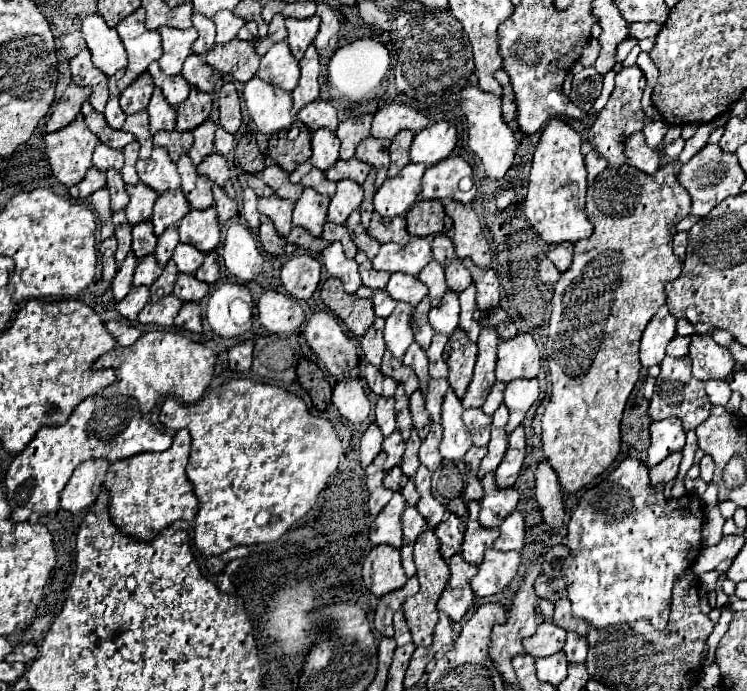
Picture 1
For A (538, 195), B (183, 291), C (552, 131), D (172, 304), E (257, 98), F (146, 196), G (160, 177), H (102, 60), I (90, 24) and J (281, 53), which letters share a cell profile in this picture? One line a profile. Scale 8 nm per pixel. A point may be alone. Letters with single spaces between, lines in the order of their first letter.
A C
B
D
E
F
G
H I
J

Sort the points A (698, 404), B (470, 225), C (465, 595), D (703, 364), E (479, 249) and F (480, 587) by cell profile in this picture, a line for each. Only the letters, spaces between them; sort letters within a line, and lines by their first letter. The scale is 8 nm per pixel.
A
B E
C
D
F

